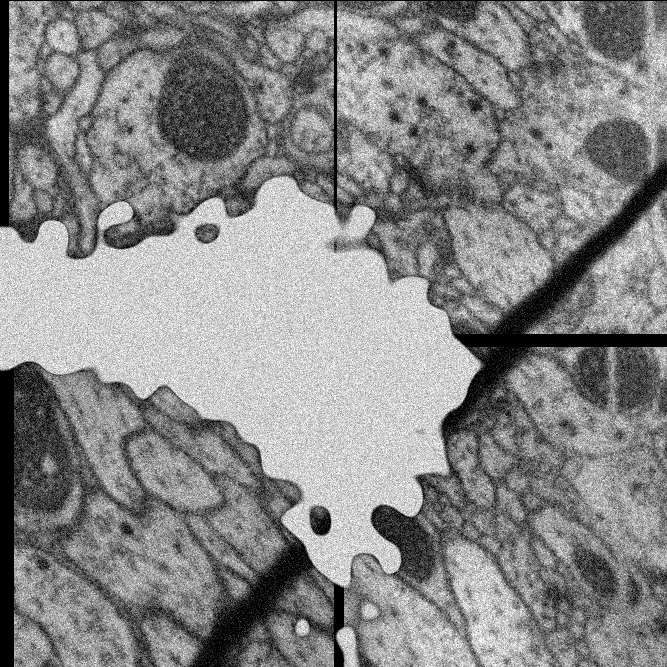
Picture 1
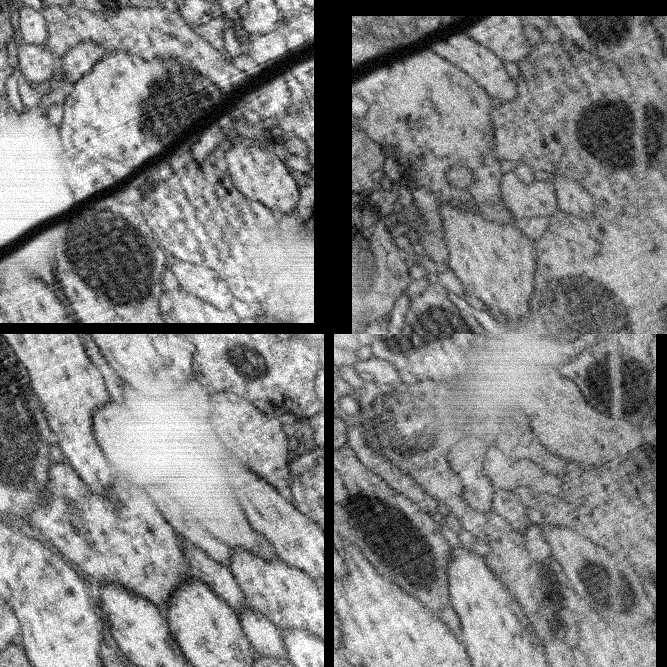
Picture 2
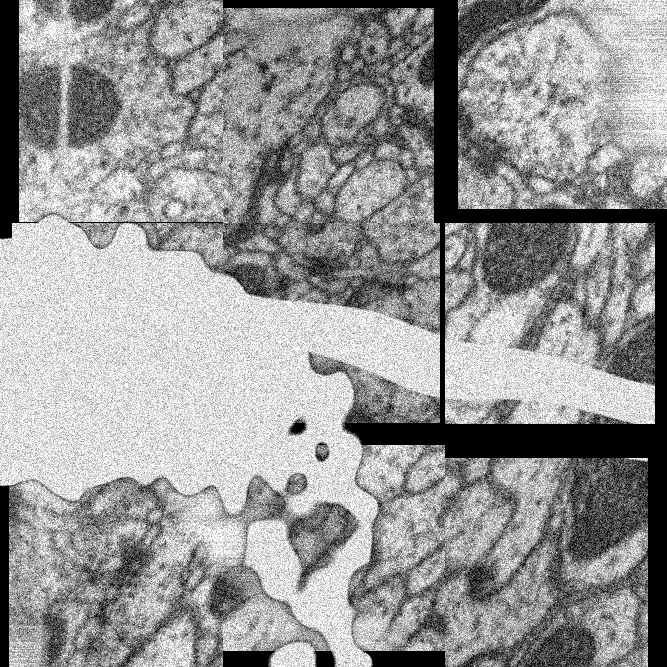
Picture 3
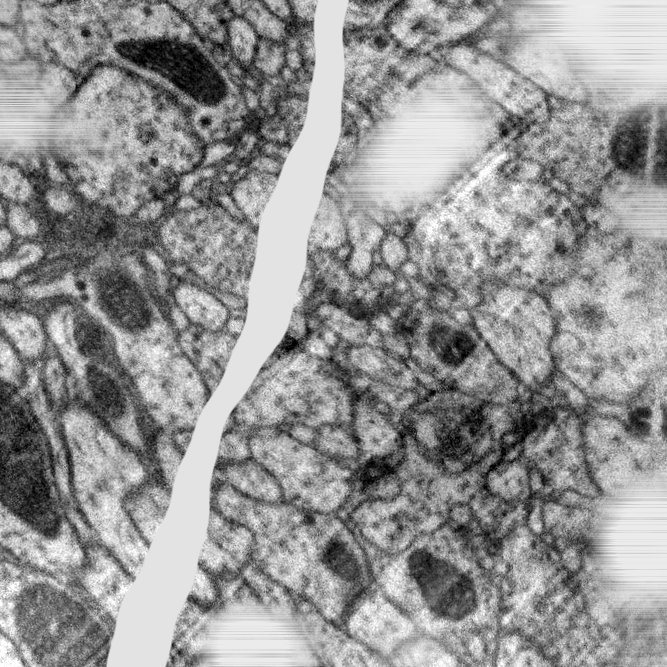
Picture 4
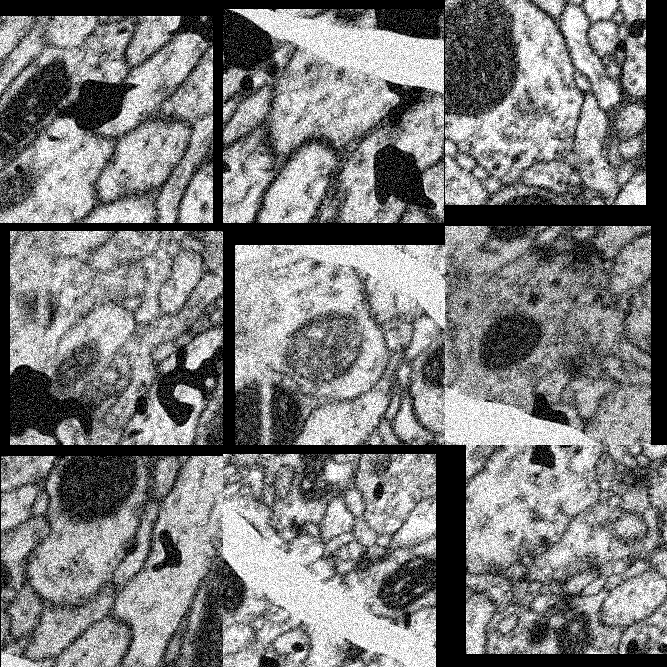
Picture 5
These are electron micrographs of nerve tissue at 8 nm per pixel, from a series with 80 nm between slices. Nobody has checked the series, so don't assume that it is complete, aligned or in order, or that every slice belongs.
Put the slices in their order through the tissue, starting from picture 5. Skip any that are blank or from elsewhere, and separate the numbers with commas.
5, 1, 2, 3, 4

